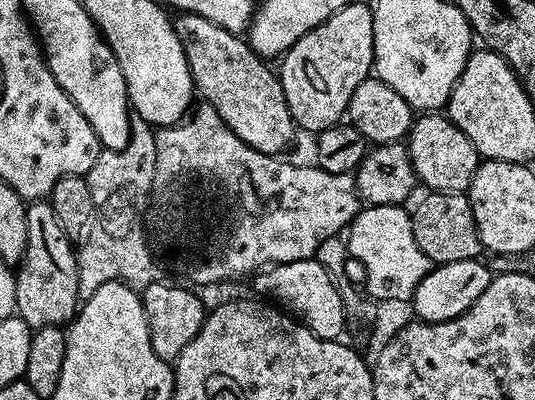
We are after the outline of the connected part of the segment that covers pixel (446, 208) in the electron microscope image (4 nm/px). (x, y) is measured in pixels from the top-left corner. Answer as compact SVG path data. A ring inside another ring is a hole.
M427 192L420 200L415 214L410 215L413 236L417 240L417 248L431 258L432 263L442 264L479 258L484 253L481 236L477 224L473 220L473 208L466 193Z

